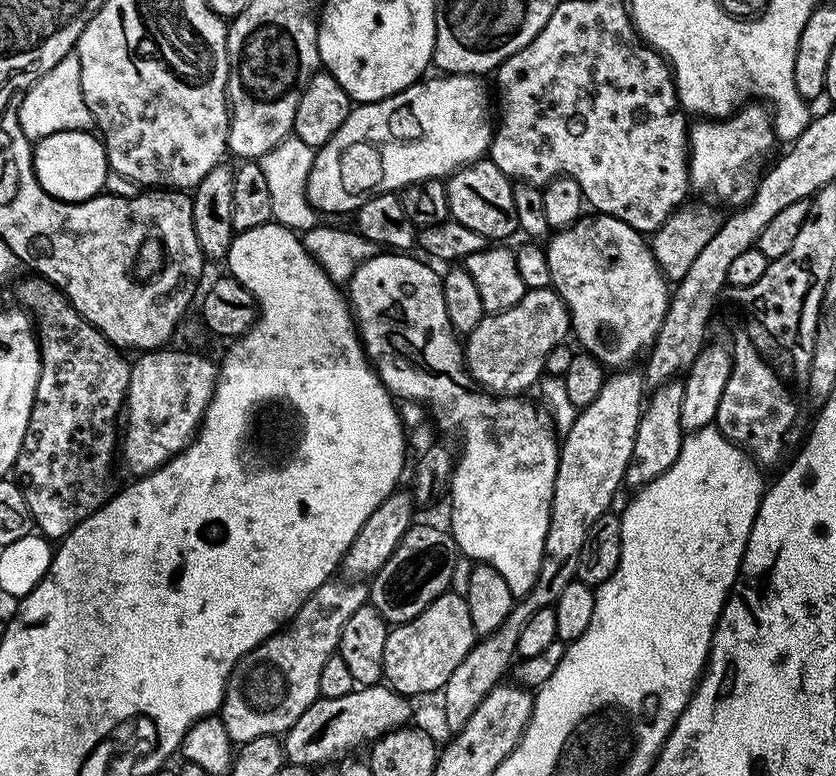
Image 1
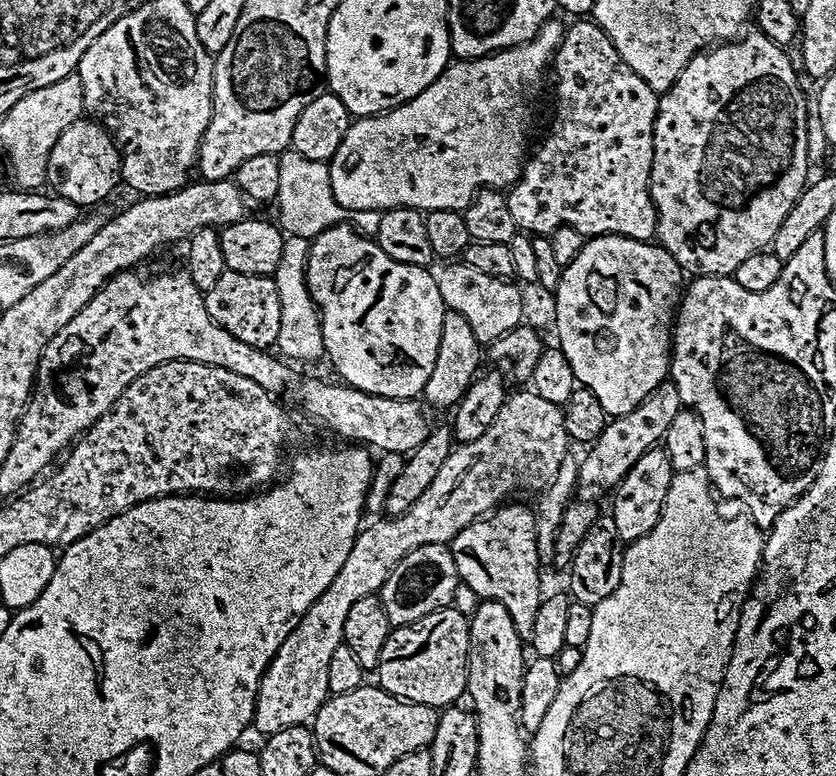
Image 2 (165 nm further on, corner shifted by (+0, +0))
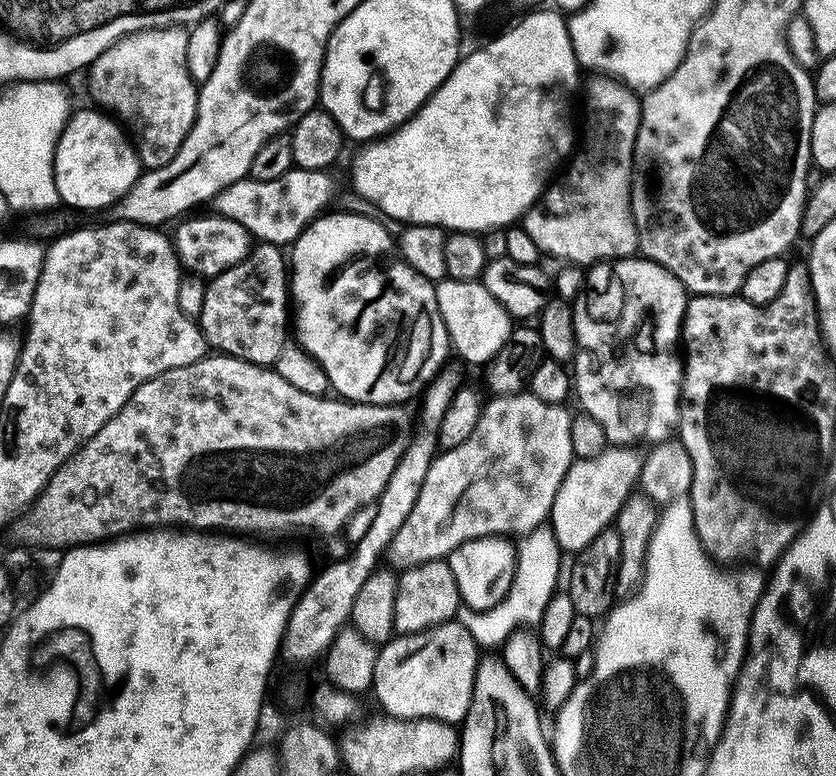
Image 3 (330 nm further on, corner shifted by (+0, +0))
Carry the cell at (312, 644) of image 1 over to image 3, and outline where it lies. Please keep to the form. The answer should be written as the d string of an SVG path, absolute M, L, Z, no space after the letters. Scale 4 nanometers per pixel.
M531 394L497 396L489 399L489 401L489 404L487 401L483 405L478 426L474 426L474 434L470 434L470 438L466 438L466 442L462 442L462 446L454 446L448 452L440 452L433 459L430 470L426 474L426 482L422 482L422 490L418 494L418 502L414 502L414 510L410 510L410 514L402 522L402 526L394 534L392 541L388 543L386 560L388 558L389 562L393 564L389 564L393 569L403 570L412 568L415 564L425 564L427 560L447 558L458 545L465 544L467 540L477 540L479 536L507 537L509 534L512 534L508 532L527 534L543 525L551 517L554 498L566 478L568 467L574 463L572 447L570 446L570 426L572 425L570 412L567 412L567 407L564 404L547 404L539 400L537 396Z

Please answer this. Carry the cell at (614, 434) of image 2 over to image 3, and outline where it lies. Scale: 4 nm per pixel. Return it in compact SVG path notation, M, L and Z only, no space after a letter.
M609 446L594 458L576 460L568 467L566 478L552 503L551 527L565 553L581 552L603 528L609 527L620 507L633 495L644 465L645 453L636 446Z

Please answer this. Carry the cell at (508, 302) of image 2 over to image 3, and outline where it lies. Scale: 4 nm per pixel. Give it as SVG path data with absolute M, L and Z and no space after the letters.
M445 278L435 285L435 290L439 319L444 319L444 328L457 352L470 364L487 365L506 346L506 338L510 338L514 327L513 317L480 280Z

